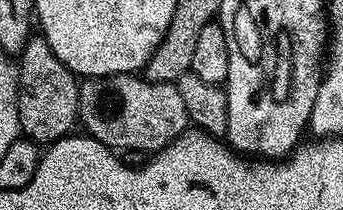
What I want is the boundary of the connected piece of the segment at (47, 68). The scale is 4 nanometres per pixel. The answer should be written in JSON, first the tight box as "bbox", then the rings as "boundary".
{"bbox":[16,35,80,146],"boundary":[[[33,35],[18,54],[16,105],[21,133],[41,146],[69,135],[78,124],[80,87],[76,73],[61,62],[54,50],[50,50],[43,35]]]}

